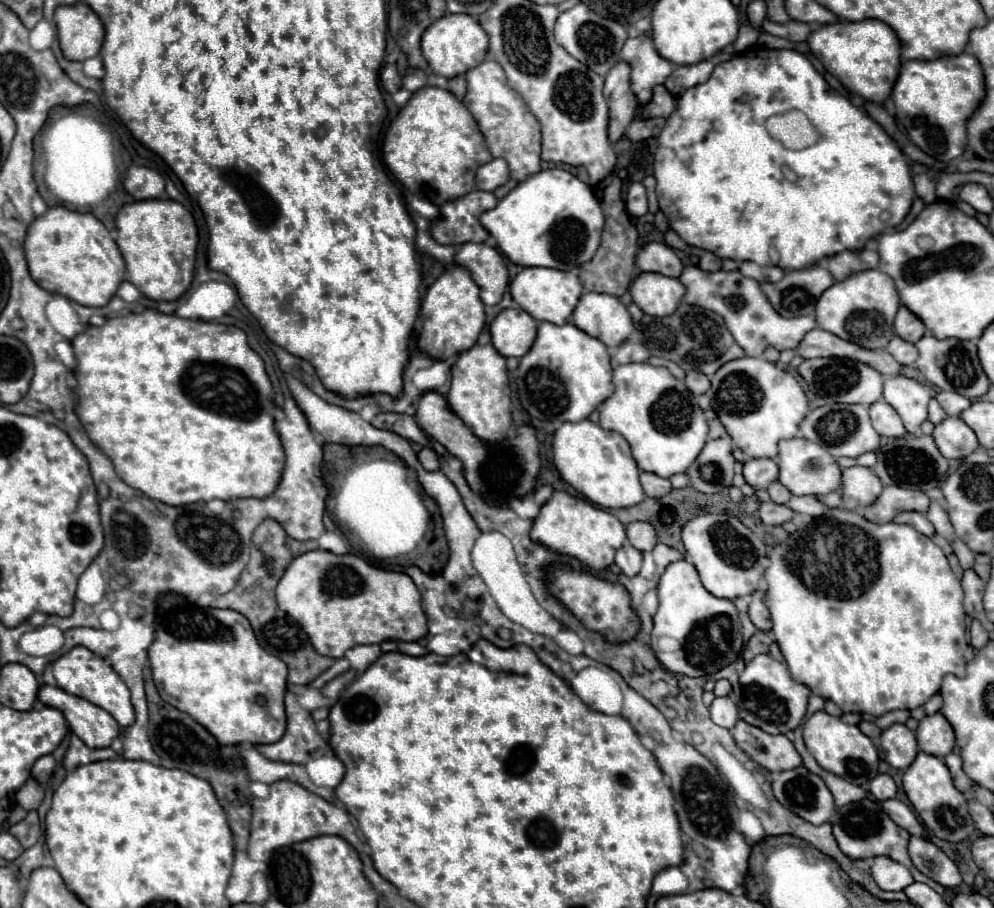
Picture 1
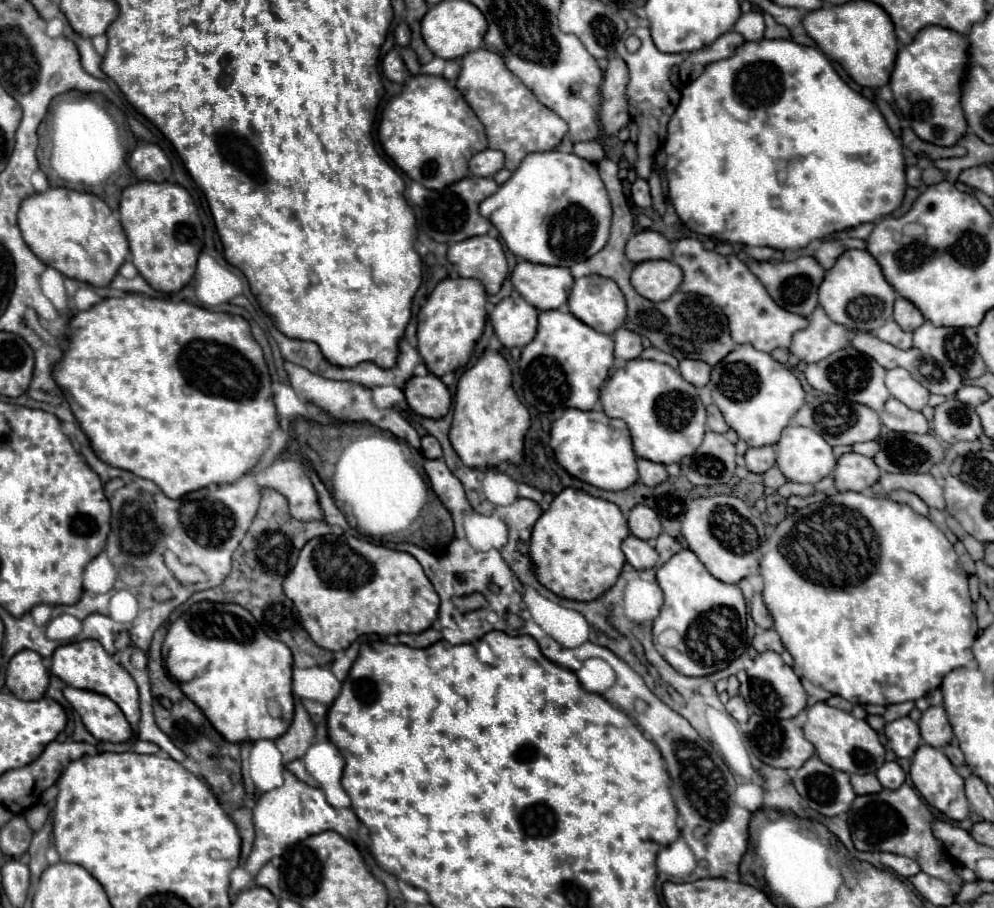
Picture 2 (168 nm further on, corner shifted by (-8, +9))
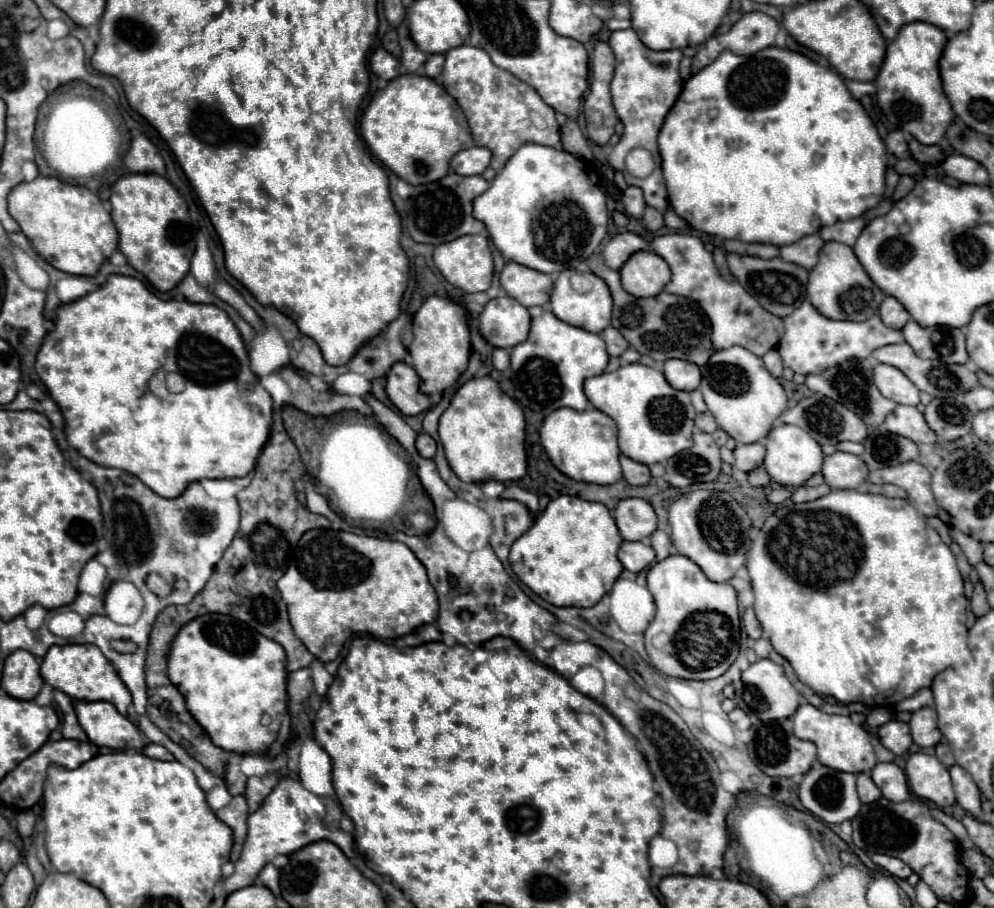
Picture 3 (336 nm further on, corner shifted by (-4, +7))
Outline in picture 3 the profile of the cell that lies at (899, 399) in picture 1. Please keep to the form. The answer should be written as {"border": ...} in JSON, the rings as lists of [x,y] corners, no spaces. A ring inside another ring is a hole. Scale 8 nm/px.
{"border":[[[877,364],[873,368],[873,380],[879,392],[889,400],[895,400],[897,404],[909,404],[909,406],[919,404],[917,386],[903,372],[899,372],[899,368],[889,364]]]}

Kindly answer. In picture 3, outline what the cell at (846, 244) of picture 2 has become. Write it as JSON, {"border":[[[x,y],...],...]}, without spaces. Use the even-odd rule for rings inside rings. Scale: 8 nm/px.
{"border":[[[811,234],[811,236],[803,236],[801,240],[797,240],[795,244],[787,244],[787,246],[781,246],[779,248],[779,256],[791,264],[799,264],[801,268],[805,270],[811,270],[815,264],[817,264],[817,254],[821,250],[825,242],[817,236],[817,234]]]}

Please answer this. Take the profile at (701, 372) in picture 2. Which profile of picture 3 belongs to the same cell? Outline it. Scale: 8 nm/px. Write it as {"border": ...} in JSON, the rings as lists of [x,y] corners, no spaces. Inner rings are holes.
{"border":[[[667,360],[663,364],[663,374],[667,376],[667,382],[673,388],[687,390],[687,392],[699,388],[699,382],[701,382],[699,366],[687,360]]]}

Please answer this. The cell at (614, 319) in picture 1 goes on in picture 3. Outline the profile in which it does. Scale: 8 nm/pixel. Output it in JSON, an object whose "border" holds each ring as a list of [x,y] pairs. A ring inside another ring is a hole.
{"border":[[[567,268],[567,272],[559,272],[555,276],[555,284],[553,284],[553,292],[549,298],[549,306],[551,312],[577,328],[583,328],[587,332],[603,332],[603,328],[607,328],[611,324],[611,310],[613,310],[613,300],[609,294],[609,288],[603,280],[599,280],[593,272],[575,273],[572,268]]]}

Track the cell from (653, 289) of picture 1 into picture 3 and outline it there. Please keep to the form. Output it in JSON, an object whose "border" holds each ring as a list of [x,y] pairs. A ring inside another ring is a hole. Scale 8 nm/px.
{"border":[[[653,250],[631,254],[619,274],[623,288],[637,298],[657,296],[671,280],[671,270],[667,268],[667,262]]]}

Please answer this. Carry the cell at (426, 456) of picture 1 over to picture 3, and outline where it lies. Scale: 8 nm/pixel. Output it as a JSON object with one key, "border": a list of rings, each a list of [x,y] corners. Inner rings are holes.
{"border":[[[419,434],[417,436],[417,452],[423,456],[423,458],[433,458],[435,456],[435,440],[429,436],[429,434]]]}

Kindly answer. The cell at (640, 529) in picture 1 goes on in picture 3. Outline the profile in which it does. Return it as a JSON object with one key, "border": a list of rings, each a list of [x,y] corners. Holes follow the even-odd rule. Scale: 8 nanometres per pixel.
{"border":[[[623,498],[613,510],[623,540],[645,540],[657,530],[653,506],[643,498]]]}

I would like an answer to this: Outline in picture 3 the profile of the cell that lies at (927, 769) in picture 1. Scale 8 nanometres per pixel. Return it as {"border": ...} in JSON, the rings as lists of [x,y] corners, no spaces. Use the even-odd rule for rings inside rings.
{"border":[[[913,754],[905,766],[909,788],[923,800],[933,802],[939,808],[951,806],[955,802],[955,792],[951,786],[951,778],[947,768],[929,754]]]}

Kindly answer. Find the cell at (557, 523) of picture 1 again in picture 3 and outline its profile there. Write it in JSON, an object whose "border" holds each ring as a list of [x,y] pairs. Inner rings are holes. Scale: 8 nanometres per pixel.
{"border":[[[559,496],[549,502],[533,526],[513,542],[509,564],[517,578],[537,596],[555,606],[595,606],[623,572],[617,550],[623,538],[611,512],[599,502]]]}

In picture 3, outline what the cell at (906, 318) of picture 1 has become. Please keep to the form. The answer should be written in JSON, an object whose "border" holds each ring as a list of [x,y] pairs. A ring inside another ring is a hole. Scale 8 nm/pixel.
{"border":[[[893,296],[883,298],[883,304],[879,306],[879,316],[881,316],[883,324],[887,324],[889,328],[897,328],[897,330],[903,328],[905,322],[911,318],[909,312]]]}

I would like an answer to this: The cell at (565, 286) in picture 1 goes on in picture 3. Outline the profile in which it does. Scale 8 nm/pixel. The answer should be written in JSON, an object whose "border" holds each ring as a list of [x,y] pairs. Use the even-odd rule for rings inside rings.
{"border":[[[507,262],[499,280],[503,290],[511,298],[519,300],[519,304],[523,304],[525,308],[549,302],[549,294],[553,288],[553,276],[549,274],[535,272],[533,268],[517,262]]]}

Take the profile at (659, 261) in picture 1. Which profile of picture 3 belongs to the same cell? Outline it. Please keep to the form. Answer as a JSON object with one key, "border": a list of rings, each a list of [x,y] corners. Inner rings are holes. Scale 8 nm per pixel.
{"border":[[[619,232],[603,244],[601,256],[603,256],[605,266],[619,270],[633,252],[639,252],[645,248],[647,248],[647,242],[641,236],[633,232]]]}

